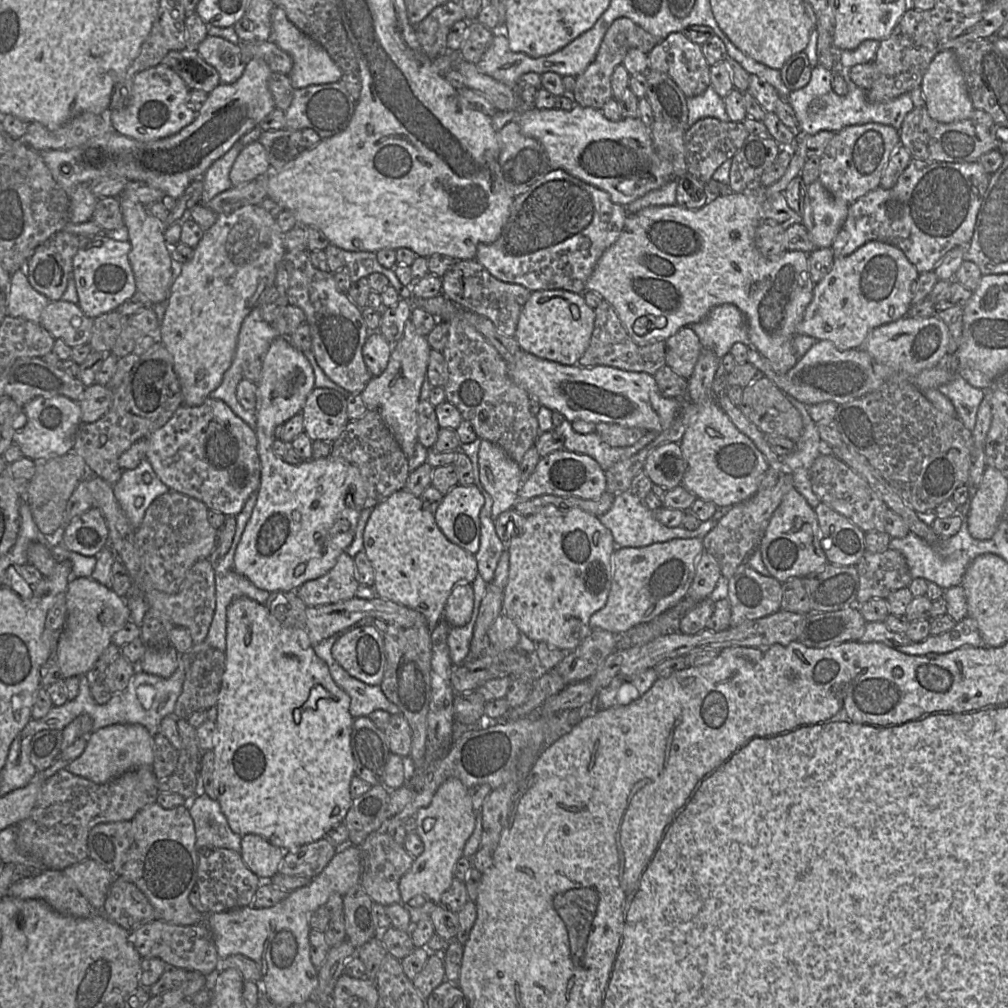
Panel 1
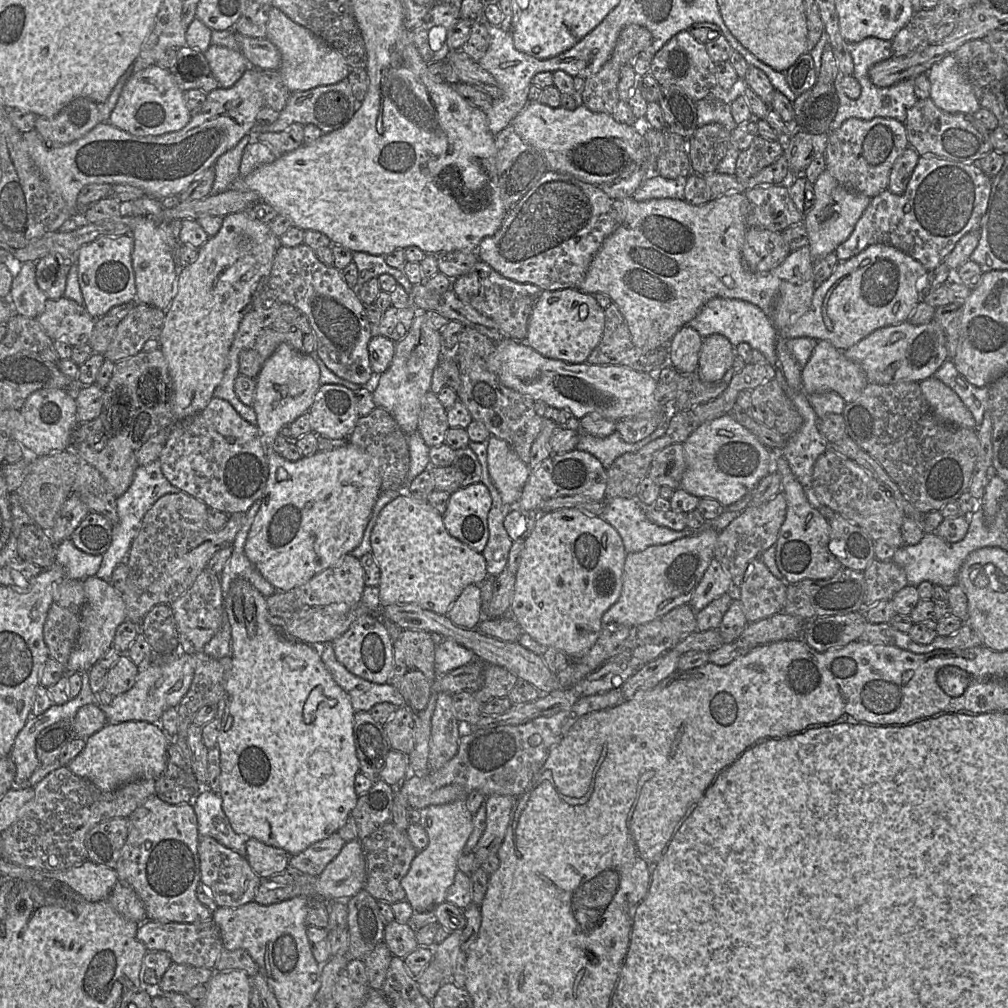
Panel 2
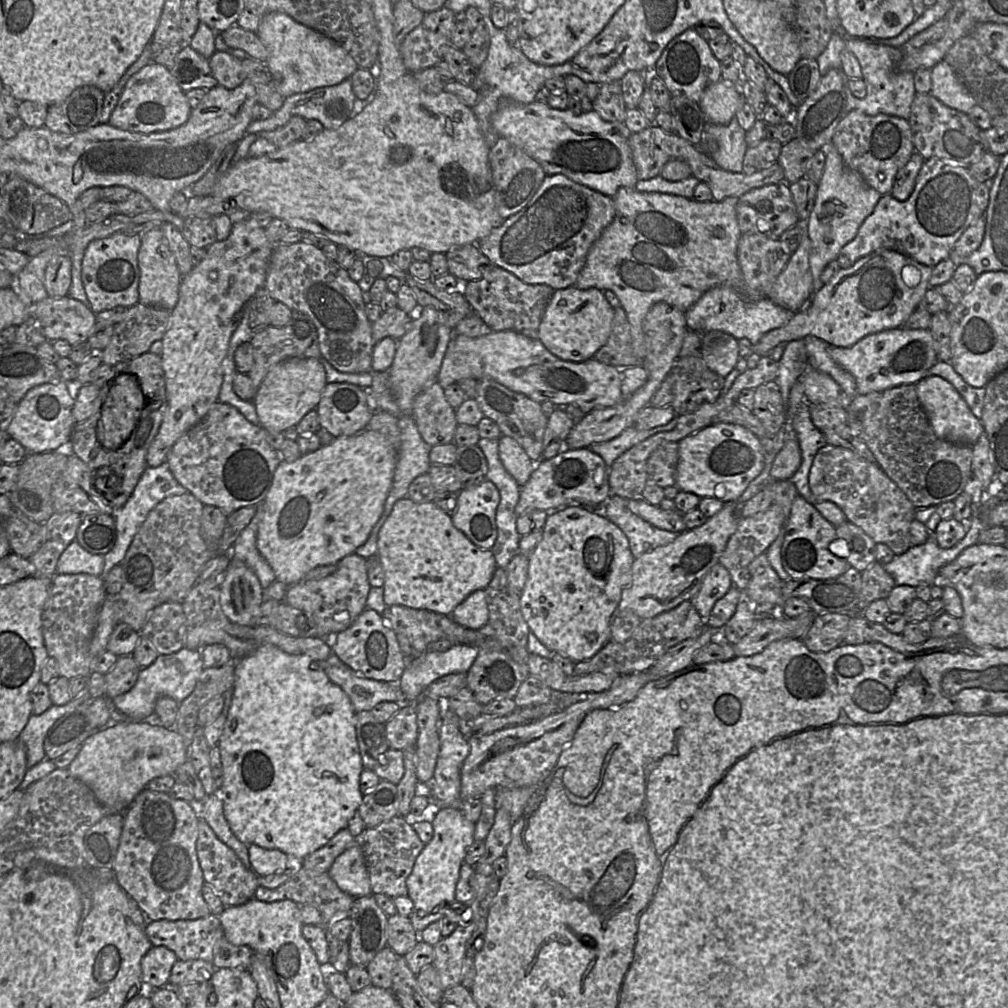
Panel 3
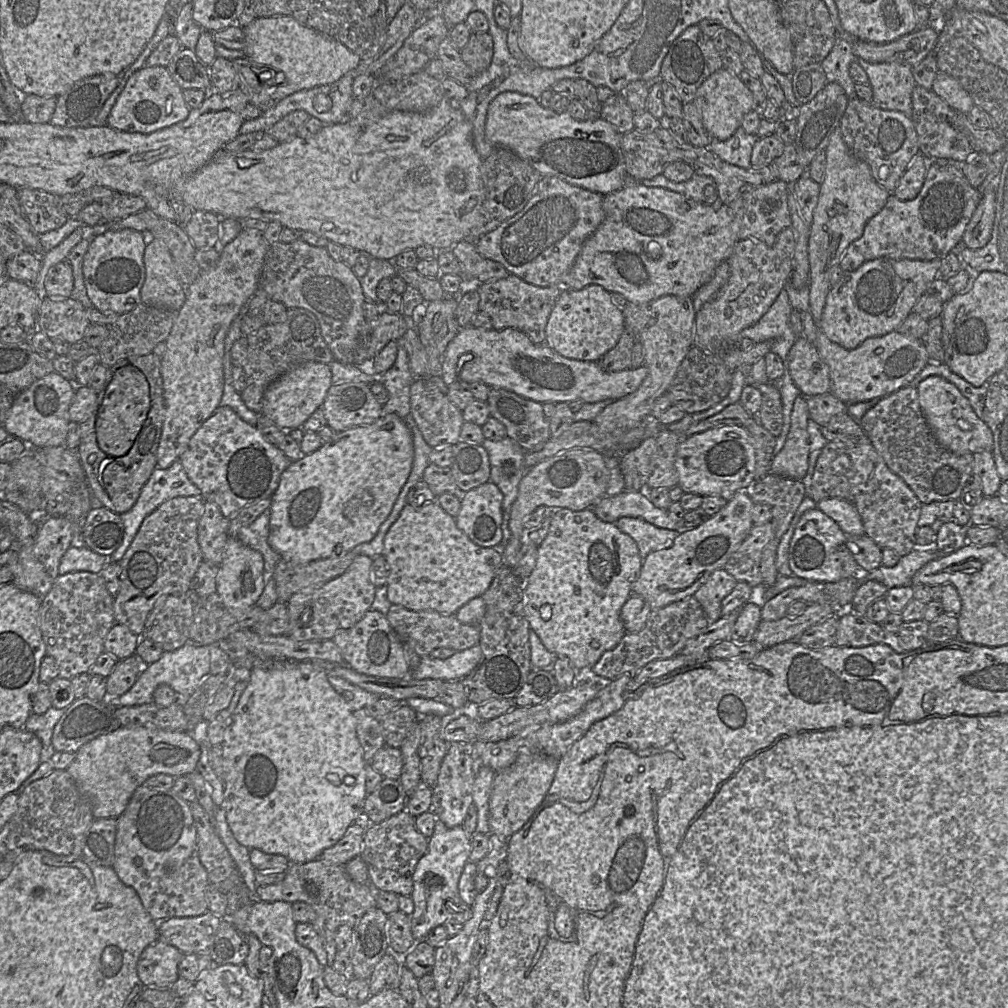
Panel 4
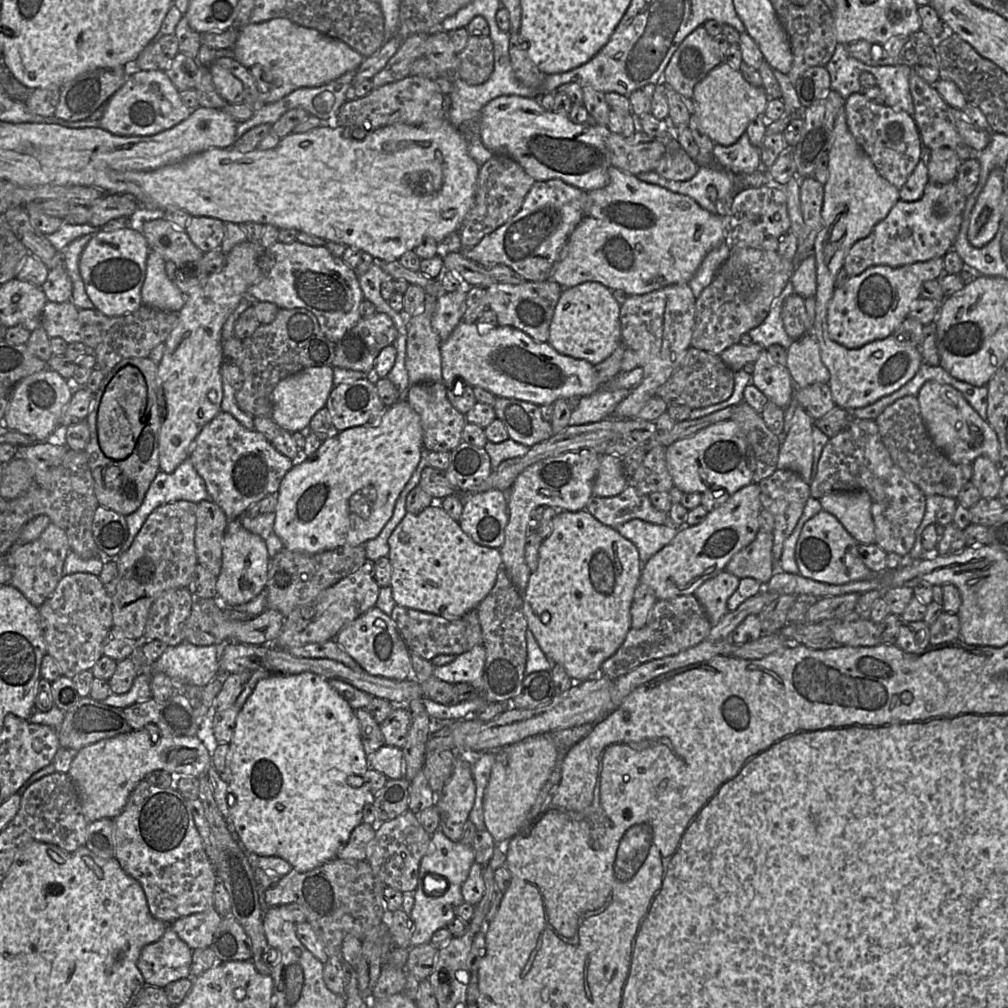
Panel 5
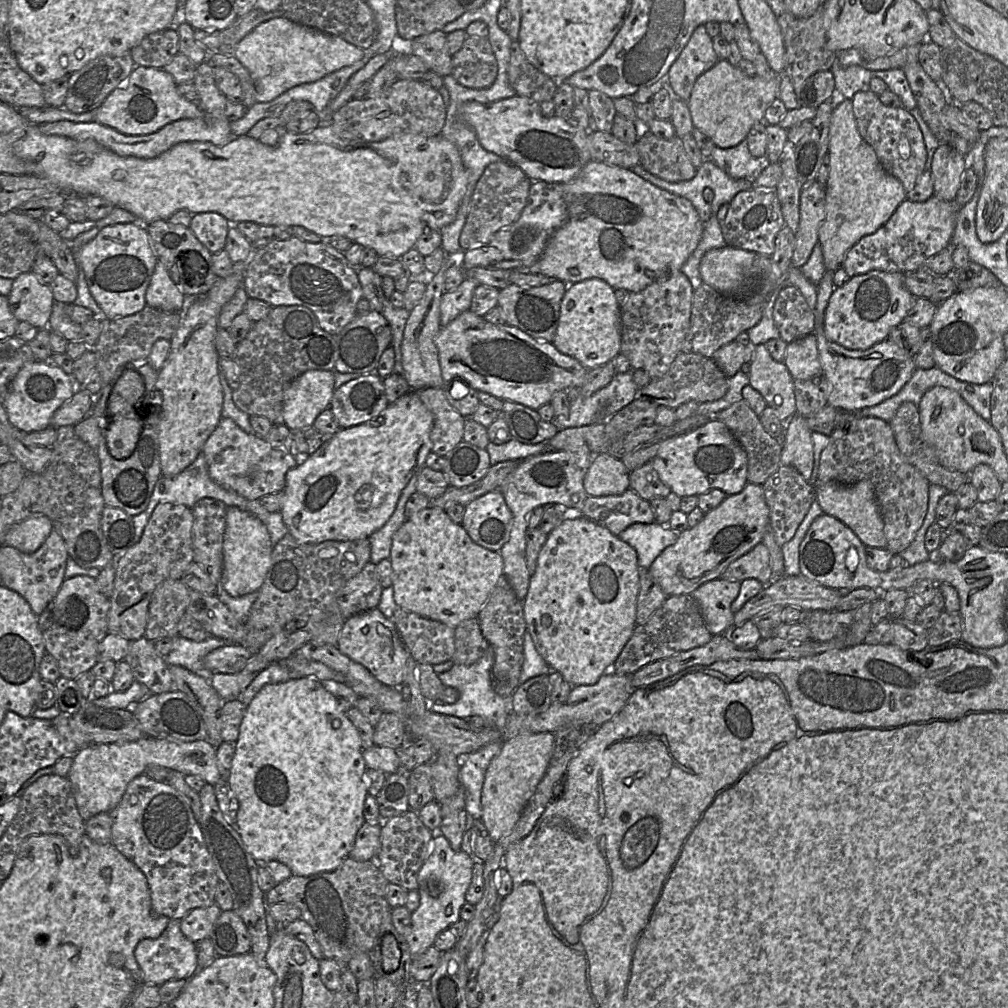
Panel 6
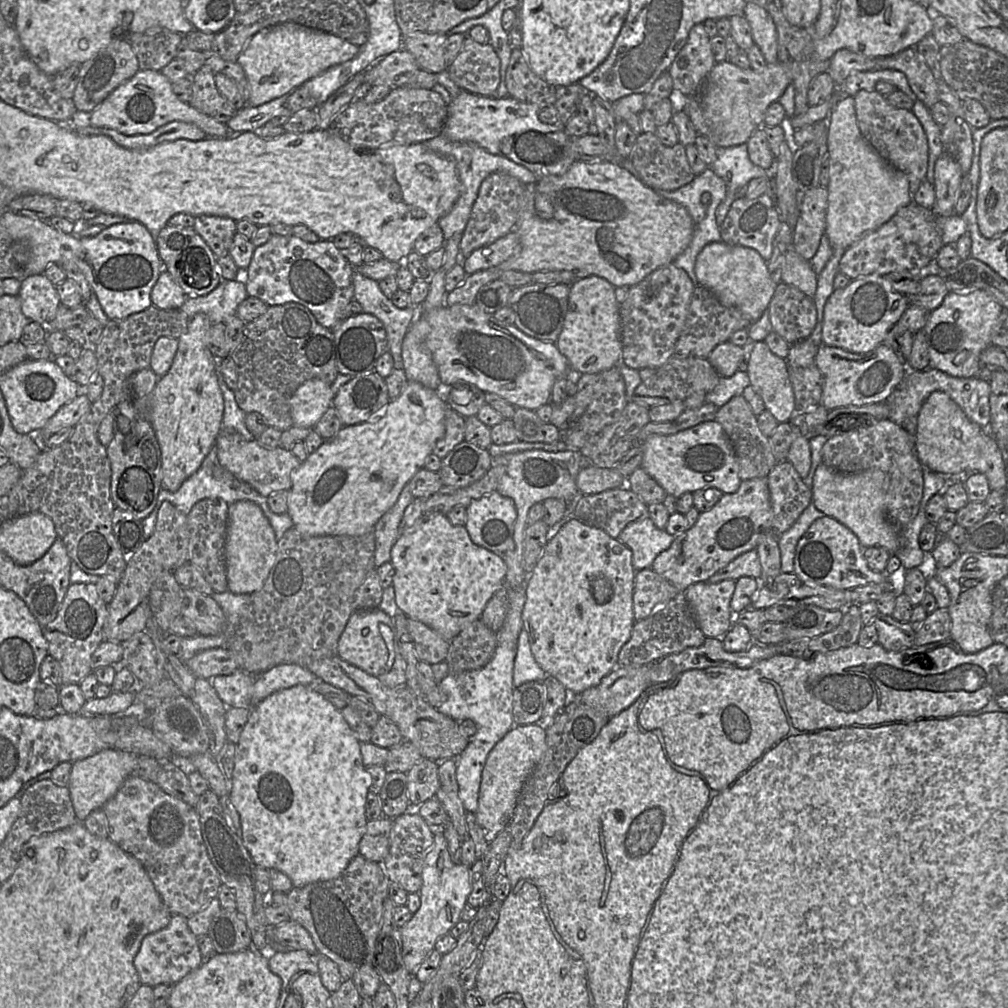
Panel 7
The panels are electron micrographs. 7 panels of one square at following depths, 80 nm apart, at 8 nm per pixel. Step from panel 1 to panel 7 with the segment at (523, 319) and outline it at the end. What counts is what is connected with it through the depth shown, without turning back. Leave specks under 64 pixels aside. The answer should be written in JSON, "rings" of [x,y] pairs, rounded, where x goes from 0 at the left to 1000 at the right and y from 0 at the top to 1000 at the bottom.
{"rings":[[[586,273],[570,277],[564,287],[563,306],[552,344],[563,357],[565,367],[573,371],[593,371],[608,365],[617,358],[615,302],[610,295],[610,285],[599,276]]]}

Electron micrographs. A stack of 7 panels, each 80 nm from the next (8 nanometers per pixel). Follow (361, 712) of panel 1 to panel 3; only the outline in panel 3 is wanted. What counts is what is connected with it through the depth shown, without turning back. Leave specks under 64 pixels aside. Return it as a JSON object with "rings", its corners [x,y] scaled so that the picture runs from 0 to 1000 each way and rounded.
{"rings":[[[328,649],[320,657],[320,664],[325,673],[344,688],[353,707],[368,705],[380,695],[397,699],[405,697],[395,678],[377,677],[355,671],[332,649]]]}

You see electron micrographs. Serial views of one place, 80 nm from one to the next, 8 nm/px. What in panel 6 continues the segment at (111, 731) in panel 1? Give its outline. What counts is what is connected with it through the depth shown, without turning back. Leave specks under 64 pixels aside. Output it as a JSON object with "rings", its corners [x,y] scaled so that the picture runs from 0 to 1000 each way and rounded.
{"rings":[[[142,731],[132,736],[89,738],[72,749],[66,770],[81,813],[85,815],[95,808],[109,807],[120,795],[128,776],[151,758],[183,769],[196,770],[210,780],[218,774],[214,743],[205,735],[180,736]]]}

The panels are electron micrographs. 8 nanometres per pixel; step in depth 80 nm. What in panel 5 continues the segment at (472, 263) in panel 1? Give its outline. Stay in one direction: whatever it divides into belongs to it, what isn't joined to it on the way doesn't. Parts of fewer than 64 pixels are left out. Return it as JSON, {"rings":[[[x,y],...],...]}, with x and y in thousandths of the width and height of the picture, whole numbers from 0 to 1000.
{"rings":[[[547,278],[516,282],[491,280],[482,287],[484,305],[492,311],[495,323],[511,324],[539,340],[544,340],[546,321],[558,288],[554,281]]]}

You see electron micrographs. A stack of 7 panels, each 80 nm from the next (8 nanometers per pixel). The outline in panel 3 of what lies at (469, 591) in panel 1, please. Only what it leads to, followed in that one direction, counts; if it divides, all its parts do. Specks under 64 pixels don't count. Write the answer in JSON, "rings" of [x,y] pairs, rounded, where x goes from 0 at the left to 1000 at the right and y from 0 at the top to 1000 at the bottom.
{"rings":[[[479,585],[464,590],[446,610],[447,614],[467,625],[474,625],[484,616],[484,604]]]}

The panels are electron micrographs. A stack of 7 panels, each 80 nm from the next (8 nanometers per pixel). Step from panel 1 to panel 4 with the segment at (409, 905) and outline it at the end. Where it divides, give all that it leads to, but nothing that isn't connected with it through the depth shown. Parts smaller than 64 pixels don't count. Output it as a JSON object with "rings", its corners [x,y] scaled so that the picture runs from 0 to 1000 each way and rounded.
{"rings":[[[434,812],[431,825],[425,833],[425,843],[415,854],[410,867],[411,894],[408,910],[409,928],[413,934],[421,933],[434,919],[447,911],[444,900],[447,896],[459,895],[455,888],[454,875],[467,844],[467,829],[458,819],[444,821]]]}

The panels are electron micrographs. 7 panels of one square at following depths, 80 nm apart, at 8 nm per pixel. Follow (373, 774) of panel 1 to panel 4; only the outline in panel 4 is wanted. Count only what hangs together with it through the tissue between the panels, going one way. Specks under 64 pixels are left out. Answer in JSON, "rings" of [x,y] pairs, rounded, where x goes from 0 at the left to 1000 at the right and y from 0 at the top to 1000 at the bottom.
{"rings":[[[363,702],[350,705],[350,709],[354,731],[360,743],[360,752],[367,757],[371,749],[383,739],[378,717],[367,710]]]}

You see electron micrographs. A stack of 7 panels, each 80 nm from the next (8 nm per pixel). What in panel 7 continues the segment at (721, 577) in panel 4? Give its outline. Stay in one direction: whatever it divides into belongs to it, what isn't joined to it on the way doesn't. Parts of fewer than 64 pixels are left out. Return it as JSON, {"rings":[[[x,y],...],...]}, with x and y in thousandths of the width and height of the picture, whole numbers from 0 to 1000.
{"rings":[[[721,574],[712,578],[692,577],[680,586],[690,616],[700,632],[715,633],[729,619],[724,601],[729,584],[730,576]]]}

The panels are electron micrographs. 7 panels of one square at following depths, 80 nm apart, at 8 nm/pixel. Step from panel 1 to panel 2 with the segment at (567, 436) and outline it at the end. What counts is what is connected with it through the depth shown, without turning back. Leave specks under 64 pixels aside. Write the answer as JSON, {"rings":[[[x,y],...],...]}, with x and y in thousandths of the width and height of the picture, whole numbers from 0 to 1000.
{"rings":[[[570,414],[563,416],[560,422],[555,423],[572,428],[574,430],[574,436],[571,440],[571,445],[588,451],[602,465],[617,450],[633,447],[644,438],[657,433],[662,427],[663,418],[652,424],[645,432],[630,439],[620,438],[611,428],[601,434],[591,434],[579,430],[574,423],[574,416]]]}

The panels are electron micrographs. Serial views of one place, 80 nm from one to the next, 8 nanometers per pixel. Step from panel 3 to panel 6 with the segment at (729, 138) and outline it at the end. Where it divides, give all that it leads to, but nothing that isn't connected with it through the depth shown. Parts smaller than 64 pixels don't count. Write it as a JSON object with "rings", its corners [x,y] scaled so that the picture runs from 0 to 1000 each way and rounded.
{"rings":[[[740,138],[729,146],[709,146],[704,157],[728,178],[748,178],[764,162],[759,156],[747,156]]]}

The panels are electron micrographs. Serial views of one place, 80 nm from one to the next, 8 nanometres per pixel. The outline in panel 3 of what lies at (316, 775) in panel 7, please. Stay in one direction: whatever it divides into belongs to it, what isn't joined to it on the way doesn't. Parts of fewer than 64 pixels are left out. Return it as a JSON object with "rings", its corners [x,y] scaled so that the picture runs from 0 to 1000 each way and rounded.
{"rings":[[[261,640],[249,650],[234,657],[230,697],[215,740],[221,763],[221,778],[217,790],[228,822],[239,835],[263,842],[275,842],[285,847],[291,855],[299,855],[305,848],[322,838],[335,824],[344,821],[360,792],[356,778],[361,761],[353,731],[352,709],[346,691],[325,673],[320,664],[320,657],[311,656],[304,650],[285,649],[271,640]]]}

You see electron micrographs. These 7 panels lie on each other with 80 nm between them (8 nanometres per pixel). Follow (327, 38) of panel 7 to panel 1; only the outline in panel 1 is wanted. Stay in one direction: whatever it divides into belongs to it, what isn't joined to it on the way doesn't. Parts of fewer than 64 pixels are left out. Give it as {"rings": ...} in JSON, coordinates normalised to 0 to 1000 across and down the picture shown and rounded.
{"rings":[[[273,6],[269,13],[271,41],[279,50],[287,54],[291,60],[291,66],[285,74],[292,88],[303,87],[309,84],[335,81],[340,70],[326,56],[325,52],[315,42],[297,30],[284,16],[283,11]]]}

